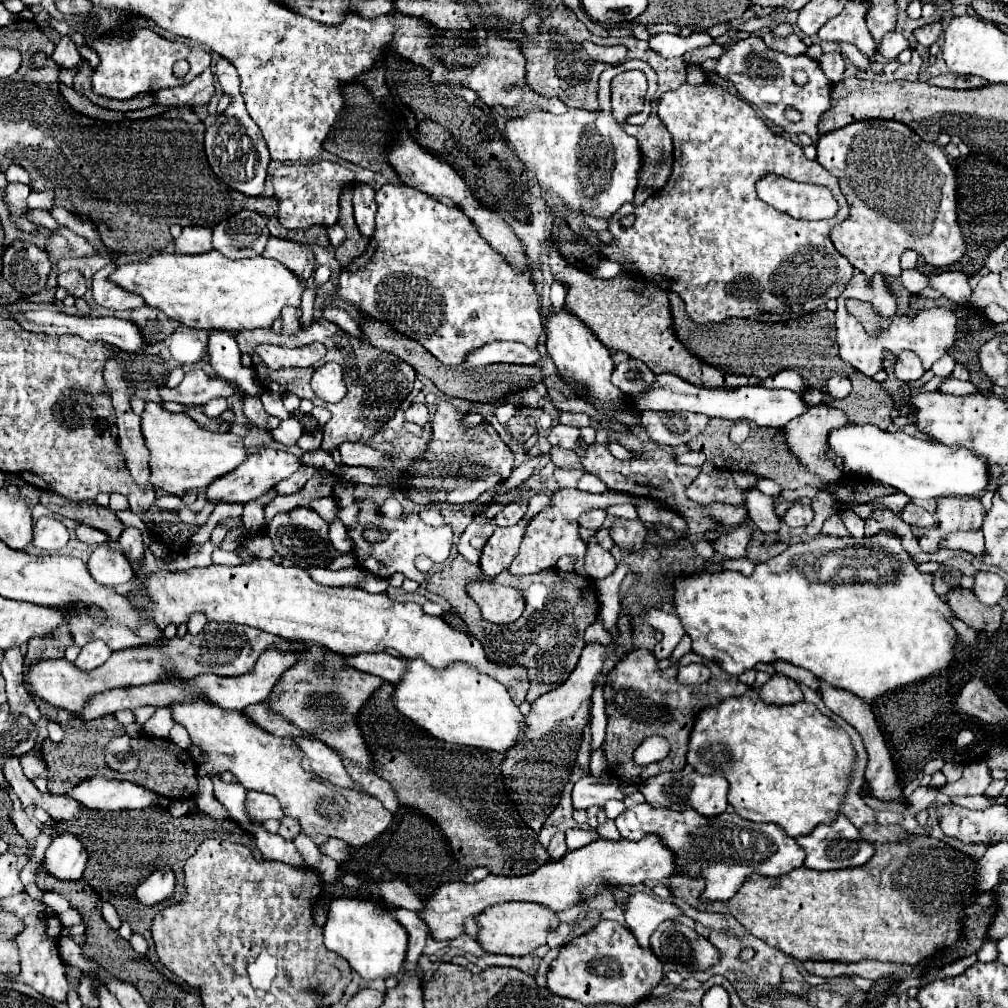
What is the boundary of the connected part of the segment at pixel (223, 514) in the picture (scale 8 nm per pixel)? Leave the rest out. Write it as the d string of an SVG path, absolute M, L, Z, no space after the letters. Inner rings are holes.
M221 503L221 505L217 505L217 507L215 507L215 511L211 513L211 517L209 517L207 525L203 527L203 531L211 531L211 529L213 529L213 525L215 525L217 521L227 519L227 517L231 517L231 515L239 515L239 511L241 511L241 505L235 505L235 503L231 503L231 505ZM235 507L237 507L237 509L235 509Z

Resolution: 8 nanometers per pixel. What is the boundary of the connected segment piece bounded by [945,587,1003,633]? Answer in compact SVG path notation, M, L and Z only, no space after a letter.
M957 587L945 595L945 601L951 607L953 615L957 615L957 619L961 619L971 629L993 633L1001 625L1001 605L983 605L969 589Z

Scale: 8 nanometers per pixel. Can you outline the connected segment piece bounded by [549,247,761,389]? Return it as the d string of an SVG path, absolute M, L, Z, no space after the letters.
M551 247L549 261L551 261L553 277L559 281L565 281L569 285L565 305L587 327L591 327L593 333L599 337L599 341L603 345L607 345L609 349L625 351L629 357L645 361L653 373L671 373L671 375L685 379L687 383L699 385L699 387L737 389L737 387L745 387L745 385L761 385L761 379L757 379L757 377L725 373L723 369L703 363L699 357L689 353L687 347L681 345L675 335L671 309L669 309L669 295L665 291L661 291L657 287L647 287L645 295L633 295L627 289L633 283L631 277L617 275L607 281L593 279L587 271L581 271L577 267L569 265L555 247Z

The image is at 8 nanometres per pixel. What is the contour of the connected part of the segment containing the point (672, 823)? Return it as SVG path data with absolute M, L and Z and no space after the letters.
M641 803L625 809L615 819L615 823L621 837L633 841L649 833L661 837L675 853L679 873L693 877L699 875L705 879L705 889L701 891L703 901L731 899L739 891L745 877L755 871L767 877L785 875L801 867L805 861L805 851L793 837L785 835L781 827L773 823L753 823L735 813L723 813L713 819L705 819L693 811L685 811L685 815L677 815L675 811L653 811L649 803Z

